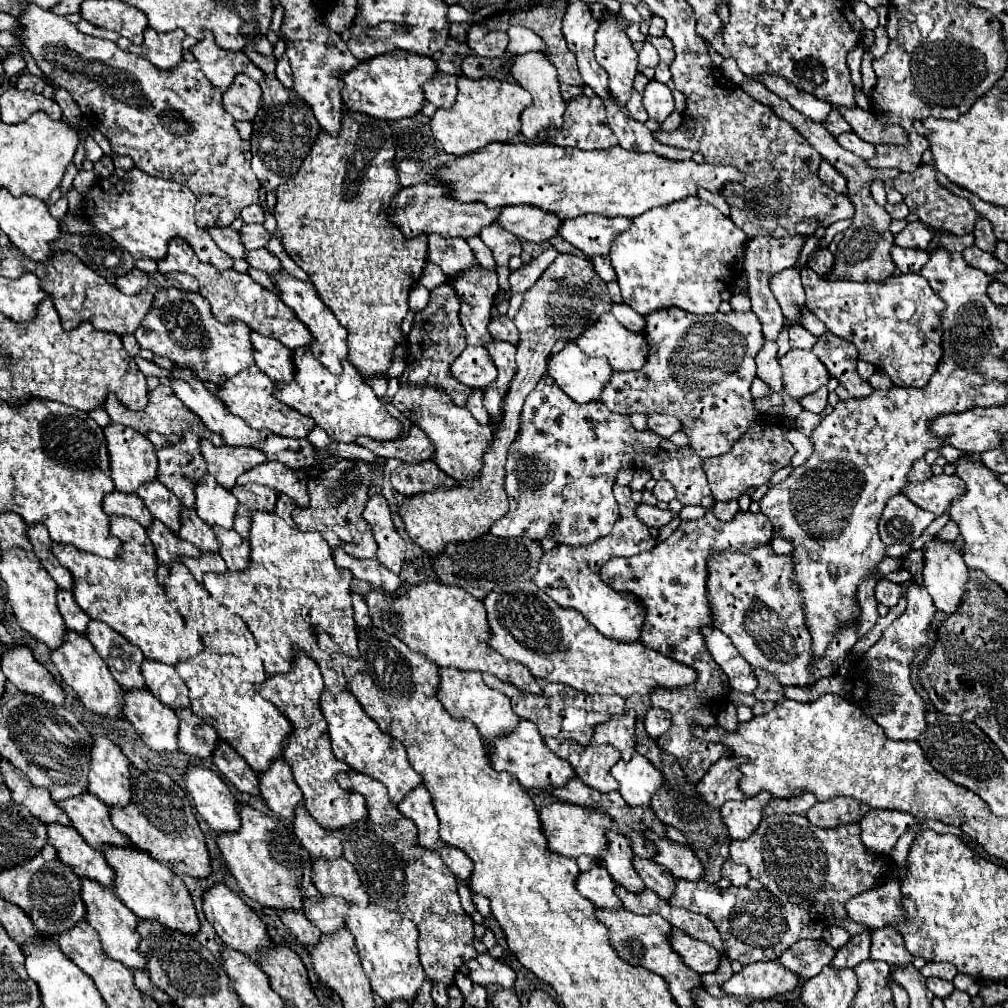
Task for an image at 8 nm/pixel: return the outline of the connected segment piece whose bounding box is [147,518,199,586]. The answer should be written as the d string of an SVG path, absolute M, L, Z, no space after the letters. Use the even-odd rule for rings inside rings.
M153 518L151 528L147 528L149 540L155 544L155 556L157 556L157 580L163 586L165 578L169 574L169 564L173 560L179 560L181 556L199 556L199 550L191 544L179 538L177 532L171 532L167 526L159 524L159 520Z

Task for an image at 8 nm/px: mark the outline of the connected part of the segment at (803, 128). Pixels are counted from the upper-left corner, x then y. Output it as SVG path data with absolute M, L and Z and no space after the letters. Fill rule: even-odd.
M749 80L743 84L743 90L753 96L755 100L767 104L773 108L773 112L787 120L791 126L795 126L805 140L825 158L831 160L831 166L835 166L843 176L847 176L847 196L851 200L851 204L855 206L855 216L853 216L853 224L849 230L845 230L843 240L837 244L837 252L835 252L835 264L831 268L831 272L825 278L831 280L855 280L855 282L883 282L887 280L893 272L895 272L895 264L889 256L889 250L893 248L893 234L889 232L889 222L891 216L885 212L885 208L881 208L879 204L875 204L875 200L871 198L869 186L873 180L887 180L887 178L895 178L899 176L899 168L887 168L887 170L875 170L869 168L867 162L851 152L845 152L845 148L841 148L837 144L837 140L825 130L823 124L815 124L813 120L807 120L807 116L803 116L801 112L795 112L795 108L791 108L791 104L787 104L787 100L775 96L773 92L769 92L763 84L757 84L755 80Z

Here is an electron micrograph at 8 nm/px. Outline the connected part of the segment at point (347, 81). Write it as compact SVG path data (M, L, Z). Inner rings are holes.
M399 50L385 52L383 56L373 56L371 60L357 64L357 68L341 76L343 80L341 100L345 110L361 112L371 118L379 118L379 120L409 118L415 112L419 112L421 106L425 104L423 84L431 80L435 72L437 72L437 66L427 56L399 52Z

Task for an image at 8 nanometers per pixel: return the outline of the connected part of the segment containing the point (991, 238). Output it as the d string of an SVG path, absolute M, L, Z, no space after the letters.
M985 218L977 220L973 234L975 234L975 246L979 246L983 252L991 252L991 254L995 252L997 238L995 238L995 234L993 234L991 224L989 224Z

